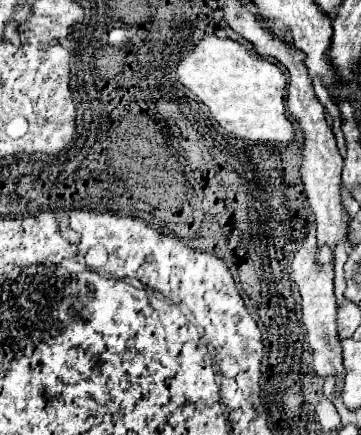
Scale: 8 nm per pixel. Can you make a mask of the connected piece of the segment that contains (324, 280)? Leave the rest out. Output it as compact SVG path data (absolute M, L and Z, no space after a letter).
M308 226L308 238L304 246L296 252L292 262L292 278L300 288L302 296L302 320L308 330L308 342L314 350L314 370L318 376L338 374L344 378L344 366L342 366L342 346L336 336L336 300L334 300L334 266L332 266L334 254L330 248L318 248L316 246L316 230L314 226Z

